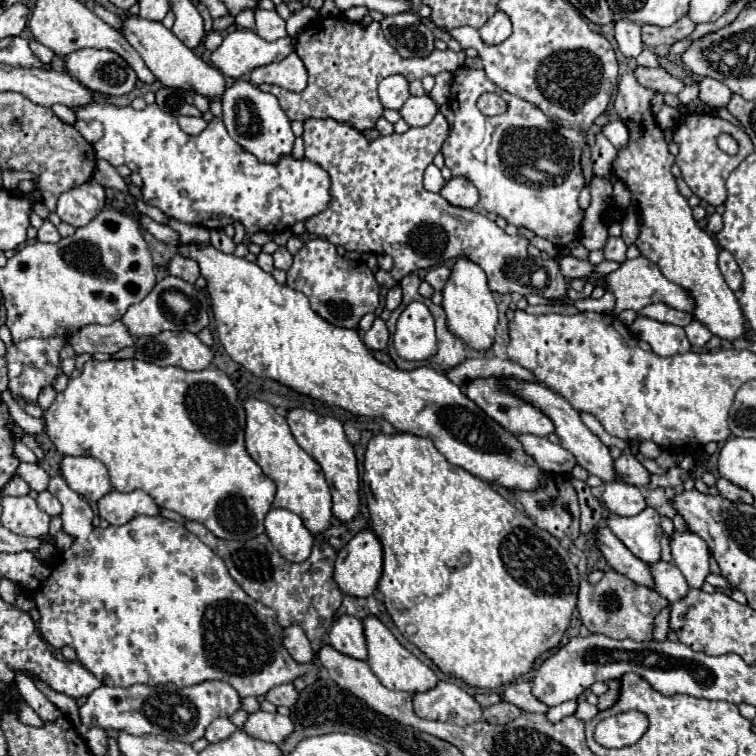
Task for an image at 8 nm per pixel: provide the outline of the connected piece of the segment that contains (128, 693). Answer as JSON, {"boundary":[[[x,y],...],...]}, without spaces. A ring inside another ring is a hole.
{"boundary":[[[206,680],[188,688],[178,688],[176,684],[134,684],[128,688],[100,686],[94,690],[86,704],[80,706],[82,724],[76,727],[80,736],[86,734],[88,726],[100,726],[104,730],[128,732],[128,734],[160,734],[168,740],[178,740],[192,744],[204,736],[204,730],[216,718],[230,718],[240,708],[238,692],[222,680]]]}

